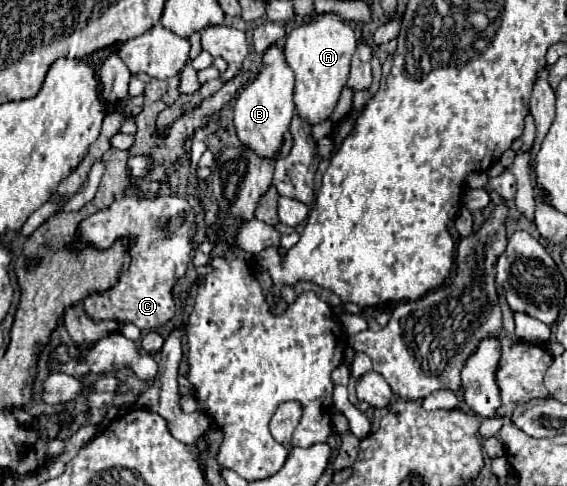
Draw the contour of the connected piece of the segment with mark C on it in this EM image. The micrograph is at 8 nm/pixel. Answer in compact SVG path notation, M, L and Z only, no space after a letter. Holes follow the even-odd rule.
M136 195L118 197L108 209L98 211L84 219L78 227L78 247L94 245L100 249L110 247L118 237L134 235L136 243L130 247L132 263L114 287L104 293L88 295L82 305L92 319L120 319L134 323L140 331L150 331L164 325L174 317L172 287L186 273L190 253L194 249L192 237L196 233L194 209L184 197L168 195L156 199L140 199ZM168 227L168 231L166 231Z

